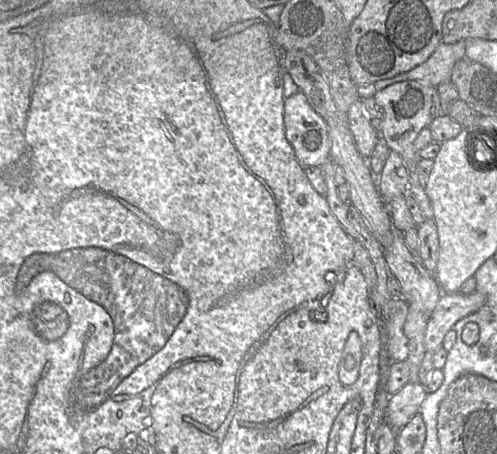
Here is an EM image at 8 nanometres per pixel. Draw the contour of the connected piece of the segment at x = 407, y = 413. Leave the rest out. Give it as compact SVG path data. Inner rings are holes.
M407 383L402 389L390 395L386 409L386 422L396 431L403 428L417 413L426 397L425 387Z

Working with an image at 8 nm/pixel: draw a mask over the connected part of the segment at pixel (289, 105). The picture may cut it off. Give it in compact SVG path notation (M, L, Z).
M301 91L284 99L285 136L302 166L322 166L330 159L330 138L325 120L311 107Z

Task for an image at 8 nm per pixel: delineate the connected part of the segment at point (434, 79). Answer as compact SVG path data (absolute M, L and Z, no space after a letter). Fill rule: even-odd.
M465 41L447 44L441 42L431 56L413 69L399 74L399 82L415 80L437 87L444 81L450 81L454 65L465 57Z

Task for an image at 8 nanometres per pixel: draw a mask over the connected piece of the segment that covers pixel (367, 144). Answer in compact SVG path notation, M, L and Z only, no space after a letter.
M361 98L350 106L348 110L348 120L358 151L364 158L369 159L380 134L371 125L364 111Z

